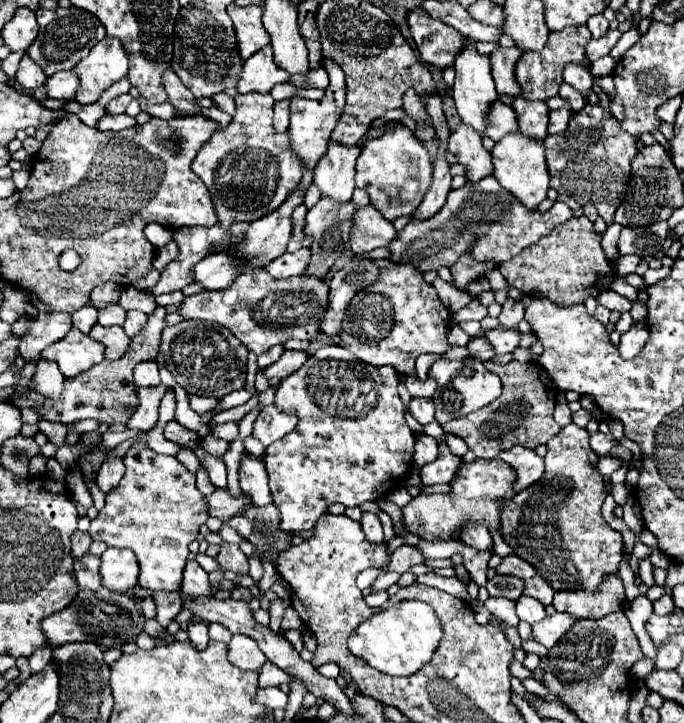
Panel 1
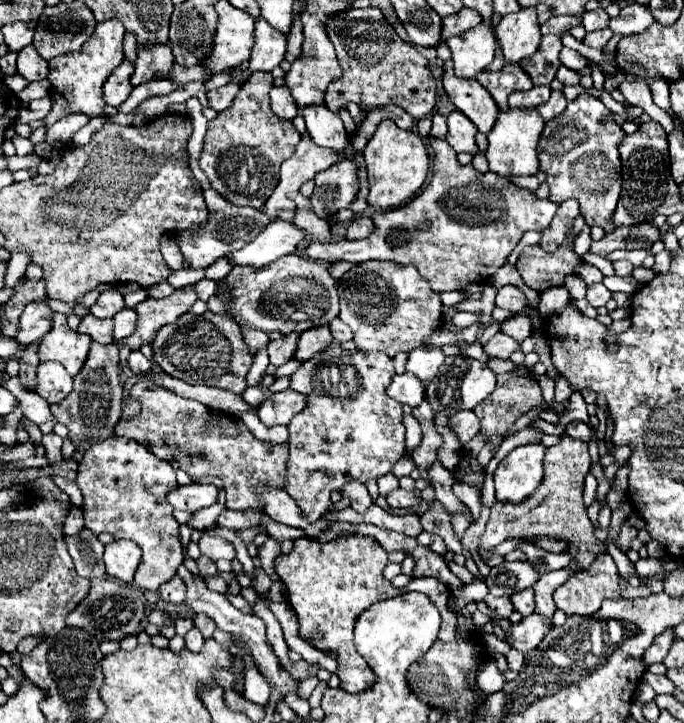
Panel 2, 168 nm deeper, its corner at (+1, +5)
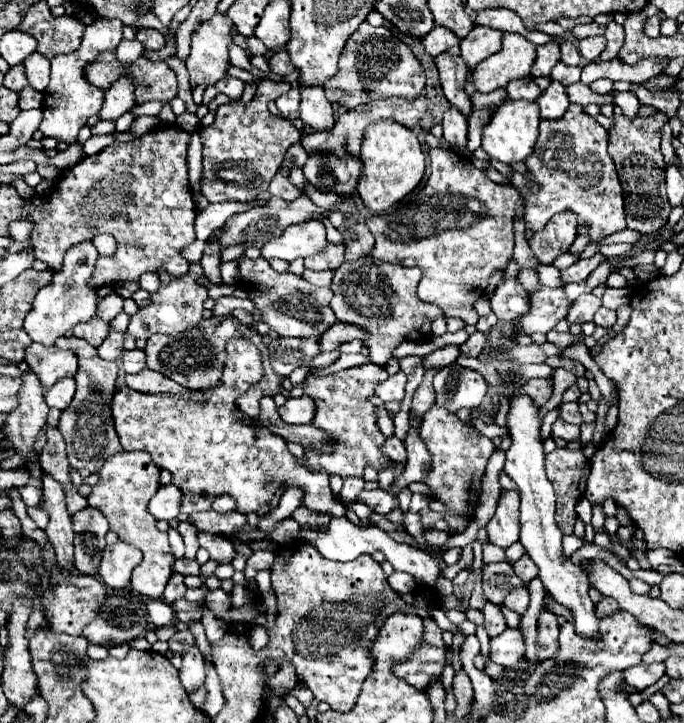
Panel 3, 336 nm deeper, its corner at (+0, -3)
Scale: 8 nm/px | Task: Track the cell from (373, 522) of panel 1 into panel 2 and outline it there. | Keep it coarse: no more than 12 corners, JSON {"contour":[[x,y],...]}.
{"contour":[[351,482],[341,494],[351,498],[351,508],[365,514],[373,504],[361,482]]}

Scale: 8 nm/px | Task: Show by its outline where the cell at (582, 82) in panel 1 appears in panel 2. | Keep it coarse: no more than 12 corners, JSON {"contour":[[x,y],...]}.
{"contour":[[563,48],[559,60],[575,72],[583,72],[587,60],[577,50]]}

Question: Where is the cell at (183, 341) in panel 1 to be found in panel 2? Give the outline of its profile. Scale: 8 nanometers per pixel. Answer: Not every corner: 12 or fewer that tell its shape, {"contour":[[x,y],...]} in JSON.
{"contour":[[183,314],[155,340],[169,376],[235,394],[253,358],[227,314]]}

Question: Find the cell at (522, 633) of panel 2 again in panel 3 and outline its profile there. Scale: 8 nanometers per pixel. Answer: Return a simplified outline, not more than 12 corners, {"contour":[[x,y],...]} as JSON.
{"contour":[[518,628],[490,640],[490,660],[516,668],[526,646]]}

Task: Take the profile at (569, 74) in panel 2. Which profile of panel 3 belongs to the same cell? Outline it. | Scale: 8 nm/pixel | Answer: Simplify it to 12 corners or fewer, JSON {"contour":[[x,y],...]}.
{"contour":[[558,62],[552,80],[570,86],[580,80],[578,66]]}

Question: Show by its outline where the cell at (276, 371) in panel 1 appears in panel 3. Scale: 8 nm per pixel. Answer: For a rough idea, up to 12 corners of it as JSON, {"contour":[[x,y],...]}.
{"contour":[[338,320],[322,334],[322,350],[336,350],[354,338],[366,340],[368,330]]}

